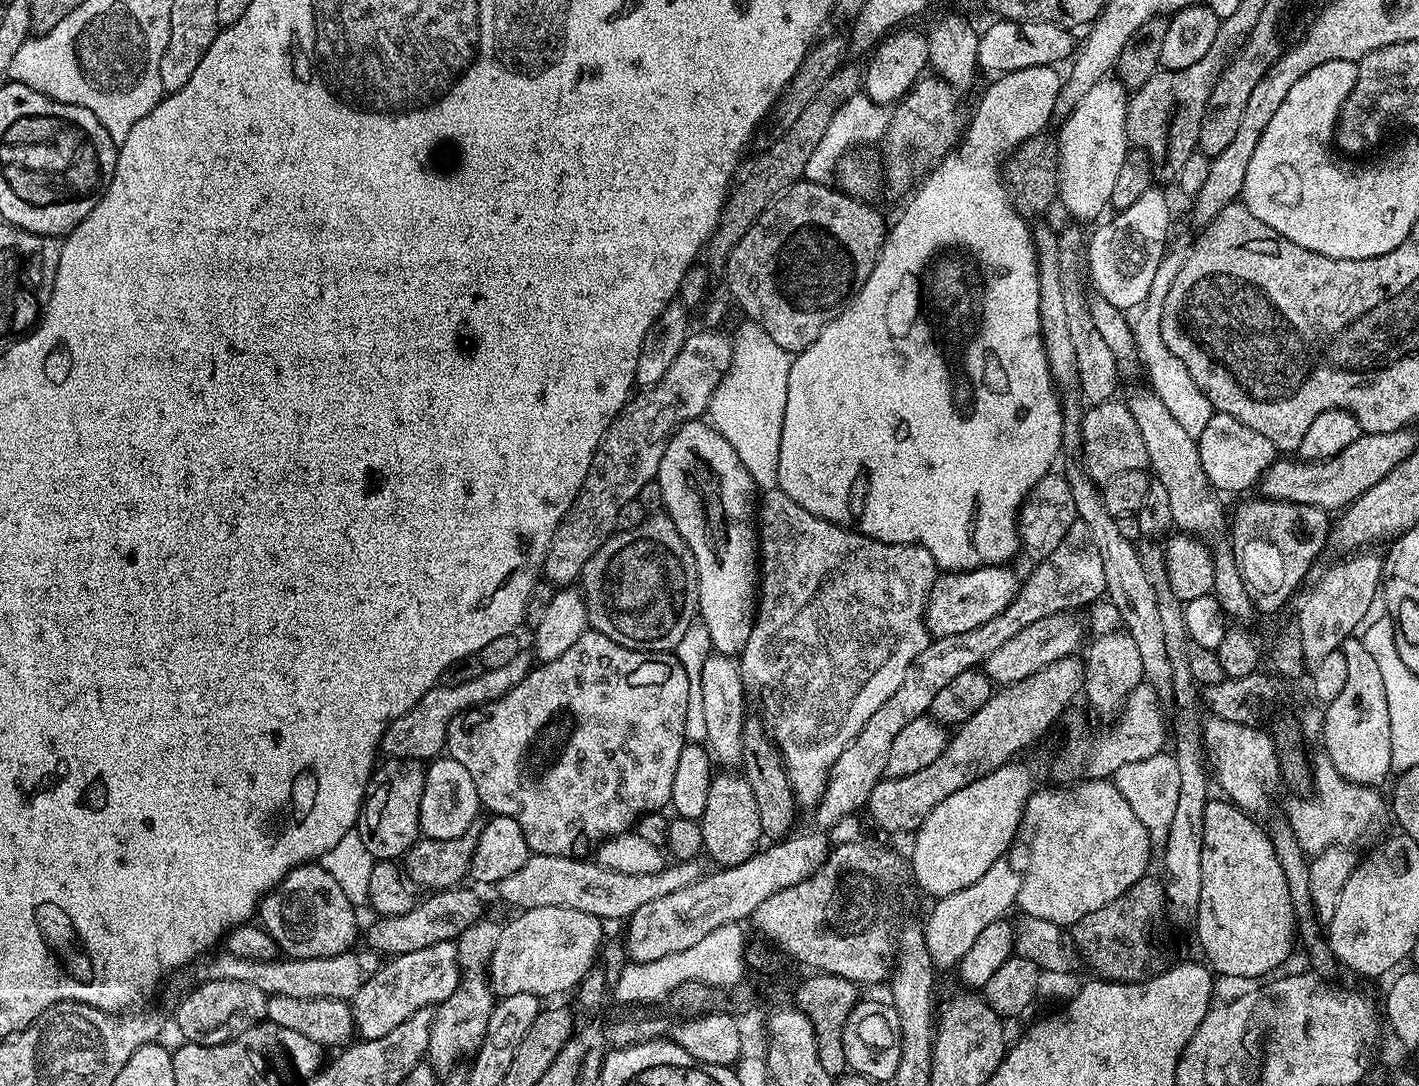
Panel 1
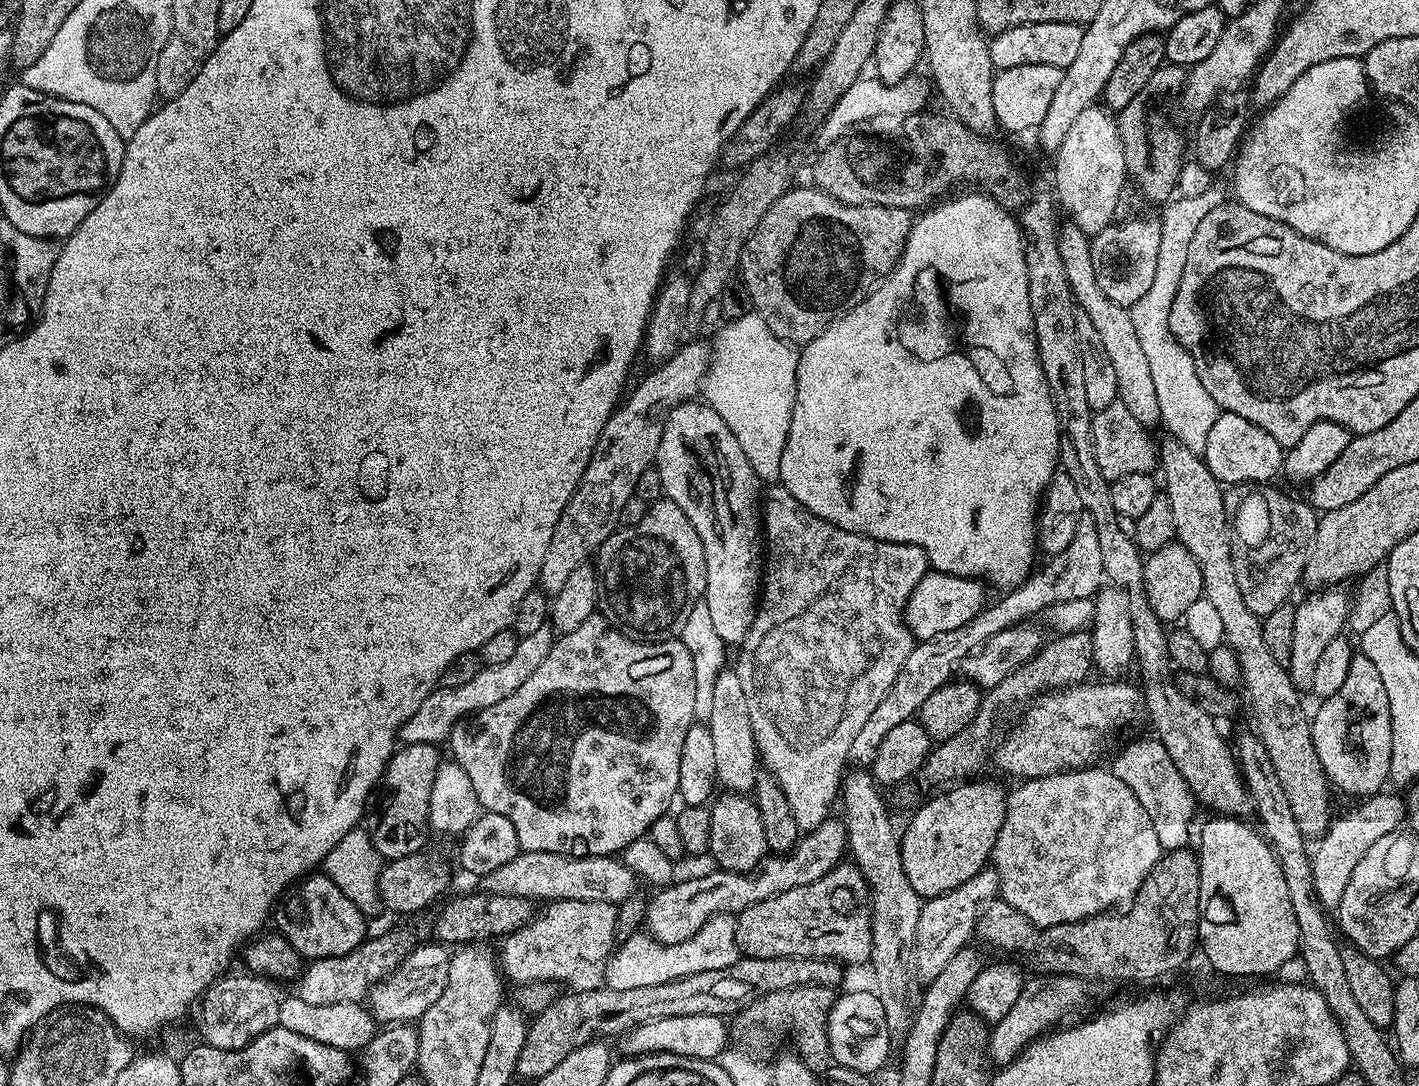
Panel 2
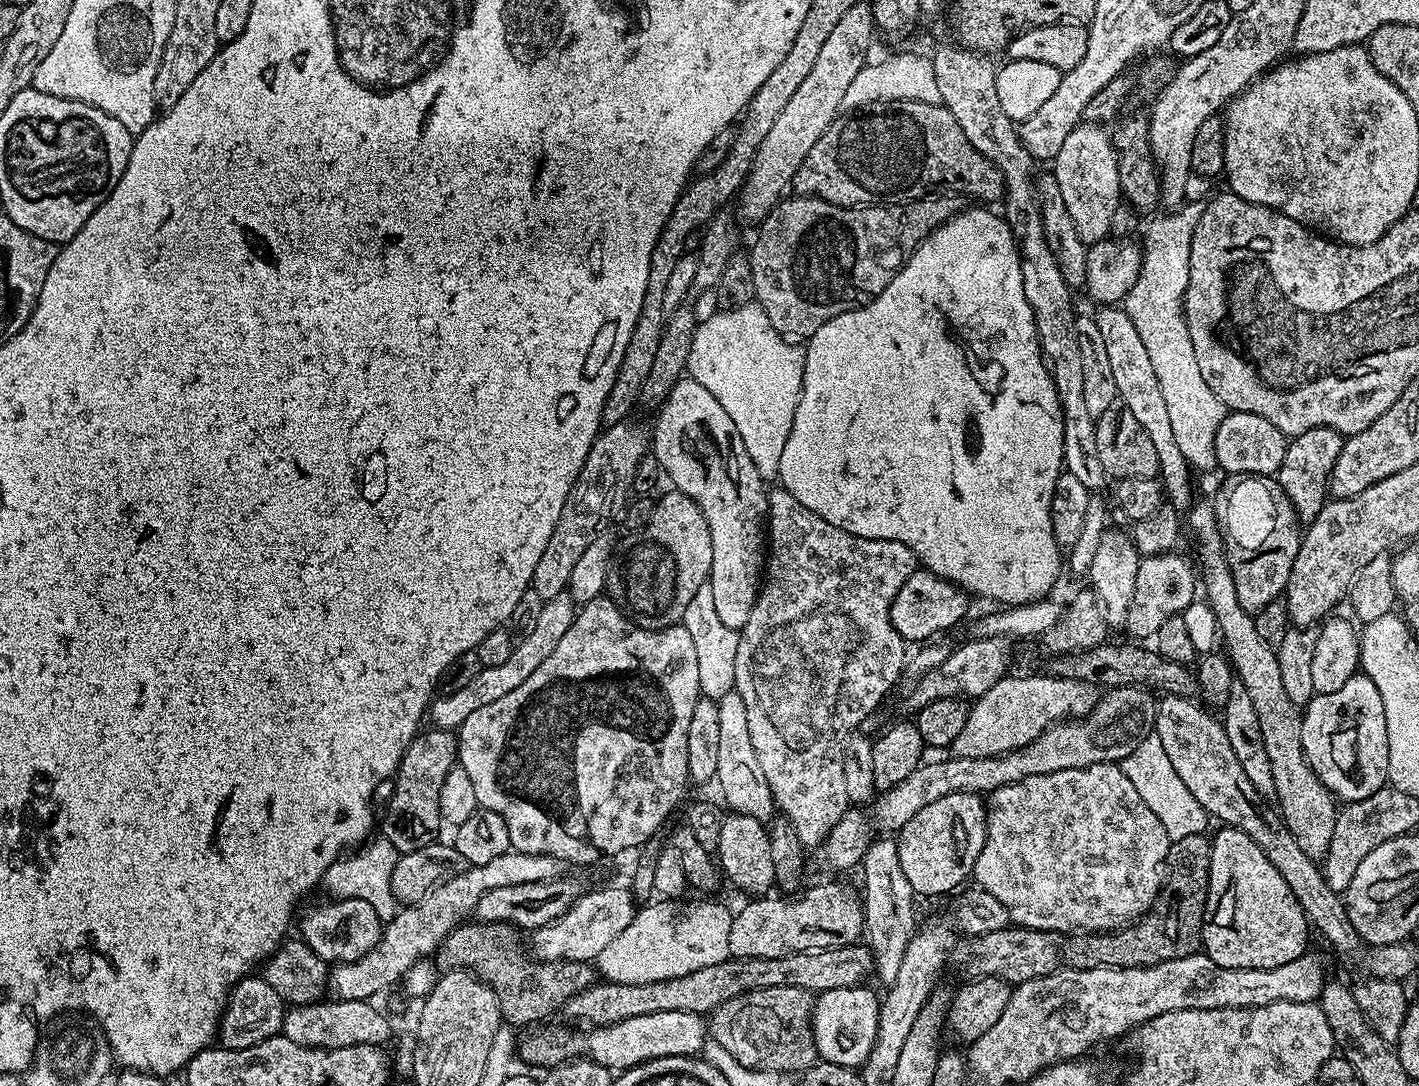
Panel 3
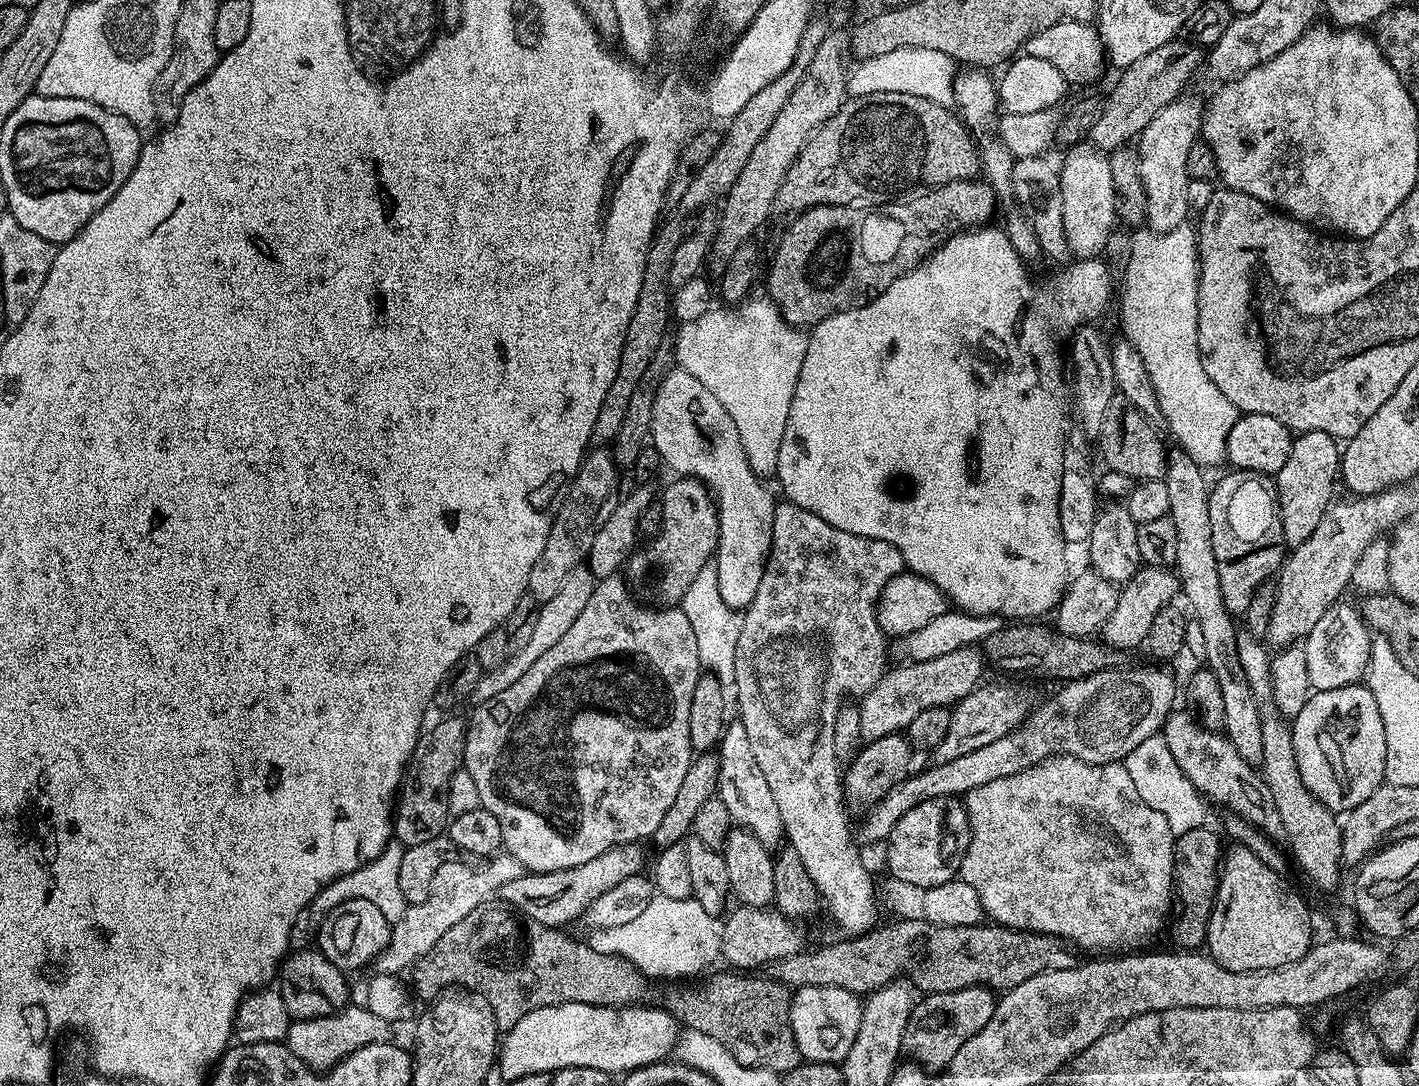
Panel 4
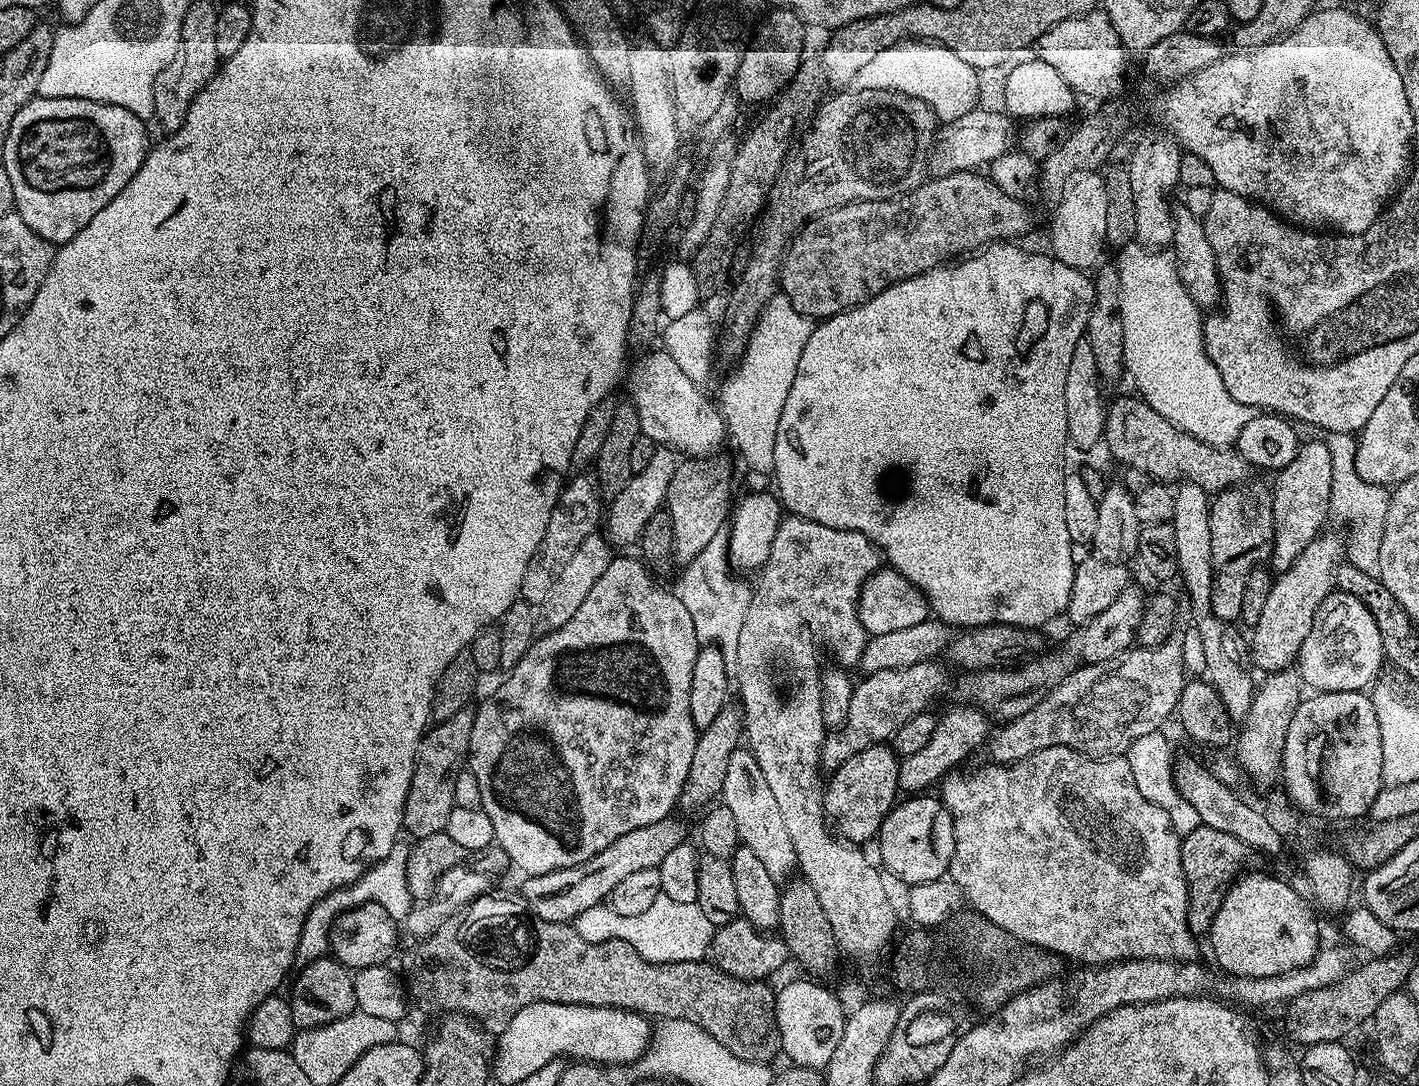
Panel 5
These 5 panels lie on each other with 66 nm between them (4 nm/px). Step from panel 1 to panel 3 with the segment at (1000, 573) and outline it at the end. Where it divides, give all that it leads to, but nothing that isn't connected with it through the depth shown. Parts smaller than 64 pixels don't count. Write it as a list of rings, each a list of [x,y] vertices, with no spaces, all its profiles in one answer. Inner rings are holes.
[[[920,566],[910,574],[910,578],[906,578],[906,582],[902,582],[902,590],[894,594],[894,602],[890,606],[890,622],[904,641],[928,642],[939,637],[936,636],[939,632],[954,627],[967,614],[968,600],[969,593],[959,584],[952,584]]]

